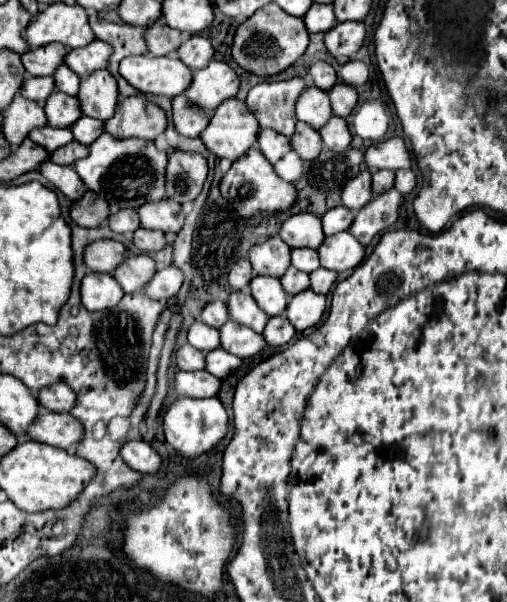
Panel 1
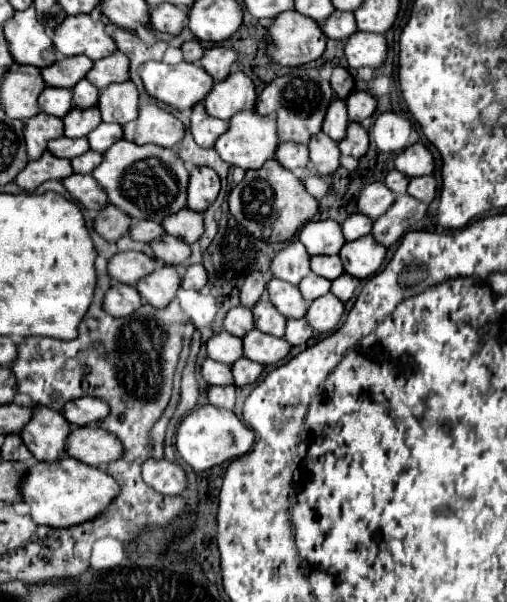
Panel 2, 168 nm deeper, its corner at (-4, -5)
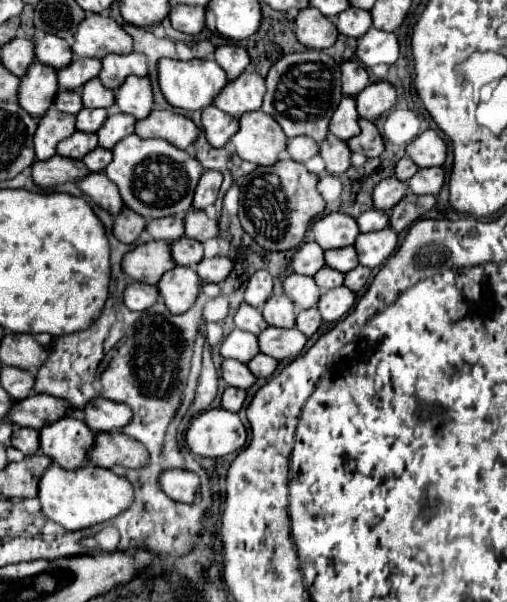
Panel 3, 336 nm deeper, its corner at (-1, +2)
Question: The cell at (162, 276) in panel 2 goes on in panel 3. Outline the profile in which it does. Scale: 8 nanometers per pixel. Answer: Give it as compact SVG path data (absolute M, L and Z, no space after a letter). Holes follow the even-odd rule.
M174 266L158 280L158 294L172 314L186 312L198 294L198 276L194 268Z

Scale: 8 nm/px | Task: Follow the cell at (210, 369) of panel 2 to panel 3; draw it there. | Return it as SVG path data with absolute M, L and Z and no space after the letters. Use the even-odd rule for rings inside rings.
M224 360L222 362L222 380L228 386L242 388L242 390L250 388L256 382L256 378L248 370L248 366L242 364L242 362L236 362L236 360Z

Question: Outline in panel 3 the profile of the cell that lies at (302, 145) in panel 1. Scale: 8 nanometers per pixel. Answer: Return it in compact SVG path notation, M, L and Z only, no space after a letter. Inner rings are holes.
M326 134L326 138L318 144L318 154L326 162L326 170L330 174L342 174L350 168L350 150L346 142L334 138L334 134Z

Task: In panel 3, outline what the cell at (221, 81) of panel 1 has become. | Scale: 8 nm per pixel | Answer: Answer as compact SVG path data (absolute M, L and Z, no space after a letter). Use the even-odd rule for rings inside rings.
M244 70L234 82L226 84L226 90L214 98L214 106L222 112L240 118L244 112L258 110L264 96L264 78L254 70Z

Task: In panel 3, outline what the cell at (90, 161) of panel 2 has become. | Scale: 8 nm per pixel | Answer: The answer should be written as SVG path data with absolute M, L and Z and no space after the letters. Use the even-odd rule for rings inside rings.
M96 146L94 150L90 150L90 154L86 154L86 158L82 158L82 162L86 164L88 170L92 172L98 172L98 170L104 170L112 160L112 152L106 150L106 148L100 148Z

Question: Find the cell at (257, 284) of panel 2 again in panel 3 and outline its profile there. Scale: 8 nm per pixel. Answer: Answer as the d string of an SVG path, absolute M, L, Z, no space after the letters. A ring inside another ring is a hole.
M256 270L248 280L248 286L244 292L244 302L258 308L270 296L272 296L272 276L268 274L268 270Z

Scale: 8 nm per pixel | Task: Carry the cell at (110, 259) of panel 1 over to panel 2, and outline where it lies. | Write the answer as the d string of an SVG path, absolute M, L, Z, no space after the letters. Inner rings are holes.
M127 251L127 253L117 253L109 261L109 275L111 279L125 283L125 285L137 285L139 279L151 275L157 267L157 259L137 253L137 251Z

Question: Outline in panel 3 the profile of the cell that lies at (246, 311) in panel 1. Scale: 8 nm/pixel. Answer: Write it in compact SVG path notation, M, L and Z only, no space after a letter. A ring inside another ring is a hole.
M270 296L262 306L262 316L268 322L268 326L278 326L278 328L296 326L294 304L288 296Z

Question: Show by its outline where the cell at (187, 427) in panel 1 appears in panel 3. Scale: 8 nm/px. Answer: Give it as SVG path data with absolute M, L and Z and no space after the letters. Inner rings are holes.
M212 408L196 414L186 430L186 446L202 458L220 458L246 444L246 428L238 414Z

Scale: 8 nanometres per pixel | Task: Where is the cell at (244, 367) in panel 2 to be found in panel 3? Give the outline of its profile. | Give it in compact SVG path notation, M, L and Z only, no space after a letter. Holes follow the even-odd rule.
M256 354L250 362L248 362L248 368L250 372L256 376L256 378L268 378L272 376L272 372L276 370L278 366L278 360L266 356L266 354Z

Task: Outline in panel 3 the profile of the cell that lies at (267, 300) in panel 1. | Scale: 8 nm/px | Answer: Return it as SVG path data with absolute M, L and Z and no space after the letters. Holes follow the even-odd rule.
M298 274L284 276L282 278L282 288L284 288L284 294L292 298L292 302L298 310L316 306L318 298L322 294L320 288L314 286L314 280L310 276L298 276Z

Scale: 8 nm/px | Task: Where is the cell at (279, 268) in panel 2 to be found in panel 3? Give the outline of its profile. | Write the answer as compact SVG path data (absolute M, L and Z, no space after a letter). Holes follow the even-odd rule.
M304 242L294 252L294 258L290 260L290 270L304 276L314 276L324 266L324 250L316 242Z

